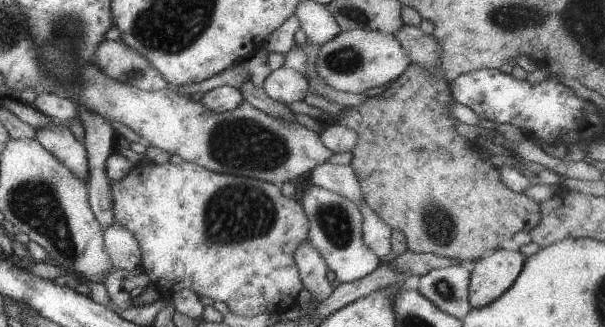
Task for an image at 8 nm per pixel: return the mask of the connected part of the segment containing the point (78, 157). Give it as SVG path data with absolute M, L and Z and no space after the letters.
M47 125L37 129L34 138L47 152L60 160L74 177L86 182L85 178L88 176L86 150L75 140L67 125Z

